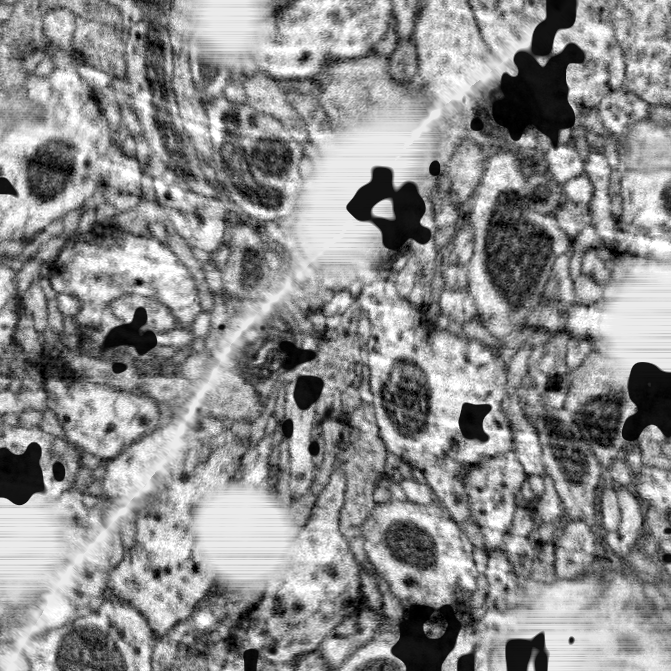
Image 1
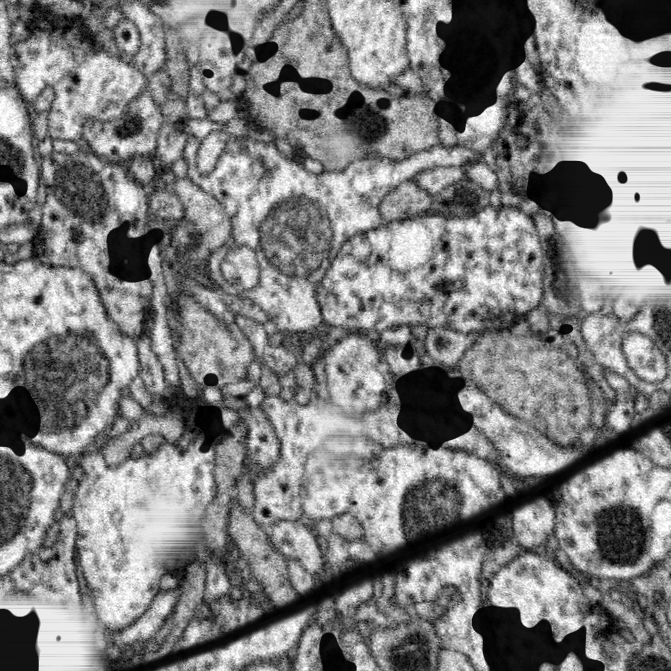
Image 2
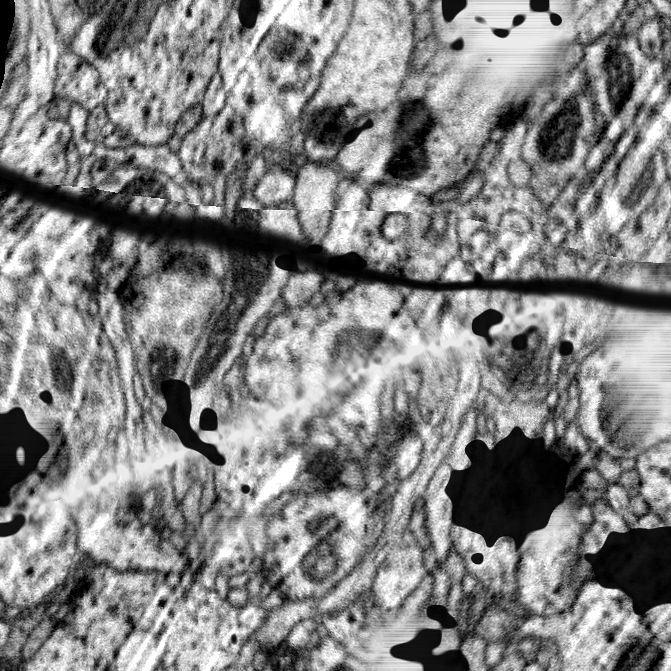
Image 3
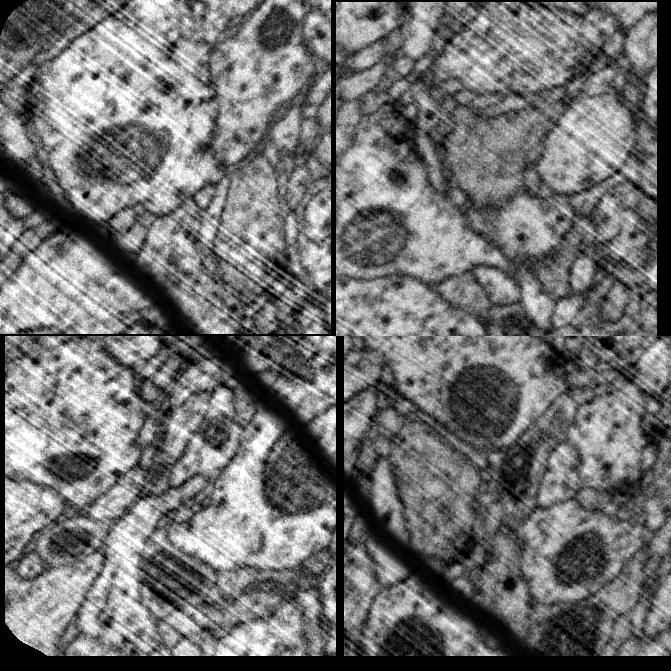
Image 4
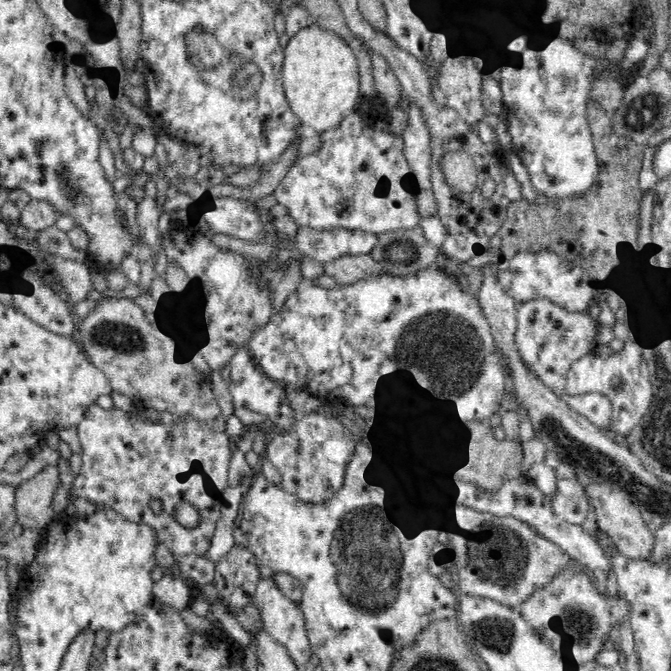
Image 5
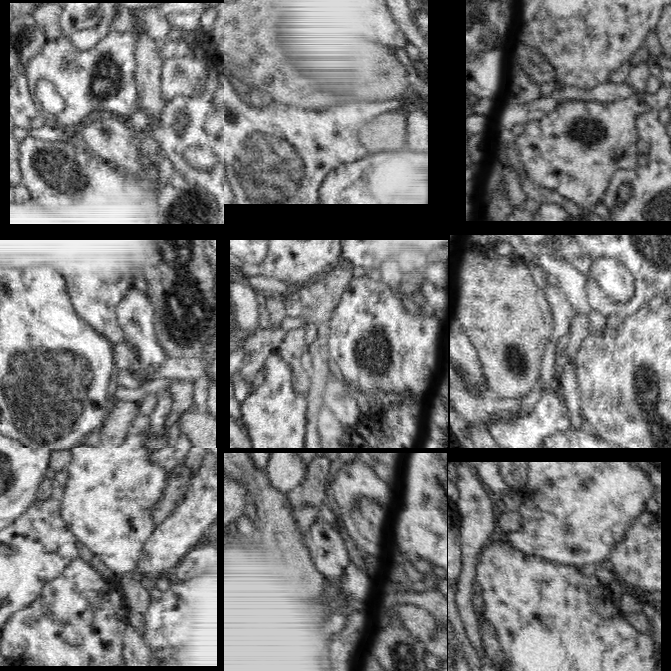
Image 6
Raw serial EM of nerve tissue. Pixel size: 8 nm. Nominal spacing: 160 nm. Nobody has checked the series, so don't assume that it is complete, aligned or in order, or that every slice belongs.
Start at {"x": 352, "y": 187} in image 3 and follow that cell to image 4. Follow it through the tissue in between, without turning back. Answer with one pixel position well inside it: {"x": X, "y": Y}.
{"x": 464, "y": 291}

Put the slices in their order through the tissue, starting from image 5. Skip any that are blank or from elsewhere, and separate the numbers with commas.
5, 4, 2, 6, 3, 1

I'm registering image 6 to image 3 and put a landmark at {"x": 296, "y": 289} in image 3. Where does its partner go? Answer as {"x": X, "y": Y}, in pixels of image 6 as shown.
{"x": 435, "y": 283}

